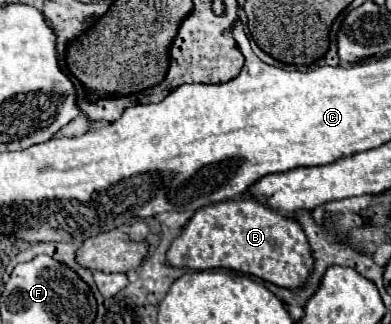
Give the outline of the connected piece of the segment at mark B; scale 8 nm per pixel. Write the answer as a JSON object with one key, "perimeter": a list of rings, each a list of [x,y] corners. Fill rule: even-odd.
{"perimeter":[[[251,198],[223,200],[221,204],[197,210],[183,228],[181,236],[173,240],[167,252],[167,262],[171,266],[185,266],[193,270],[229,268],[283,288],[303,286],[313,268],[311,248],[301,226],[295,220],[289,224],[287,216],[273,212]]]}

